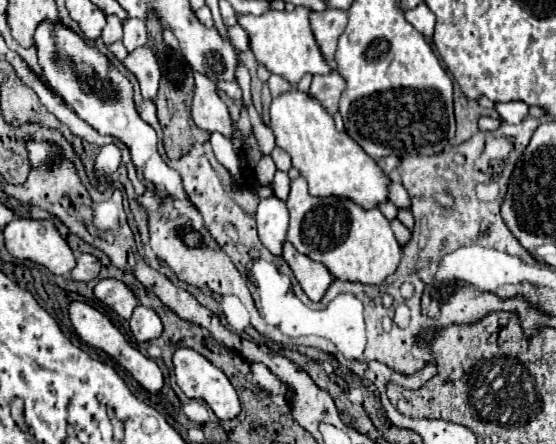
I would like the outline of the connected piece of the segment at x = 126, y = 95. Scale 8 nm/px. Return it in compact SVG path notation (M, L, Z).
M44 20L44 24L38 24L34 32L34 46L38 52L38 64L52 92L56 92L86 124L96 128L100 134L110 134L122 140L130 148L138 178L146 186L154 188L160 196L184 198L186 192L182 188L180 174L162 160L156 148L156 130L144 122L136 110L134 86L130 78L118 72L118 68L114 68L98 48L88 46L84 36L62 22L48 24L48 20Z

